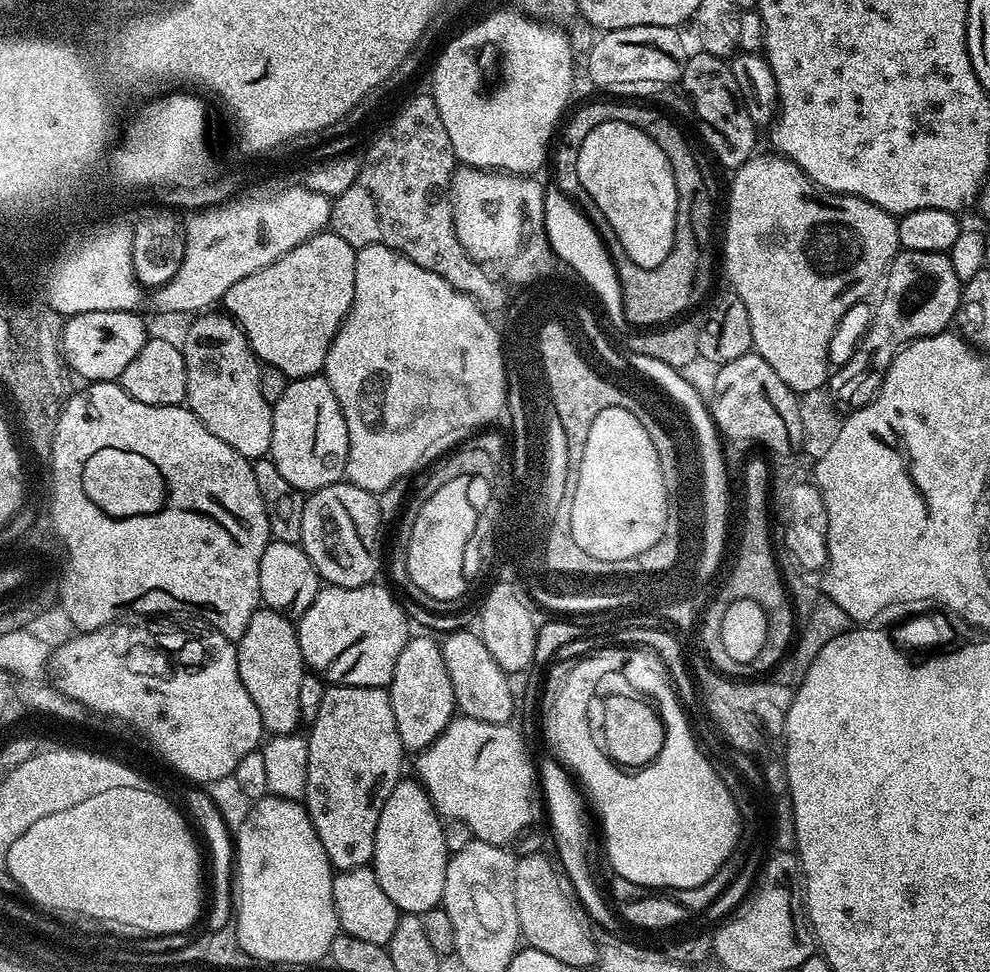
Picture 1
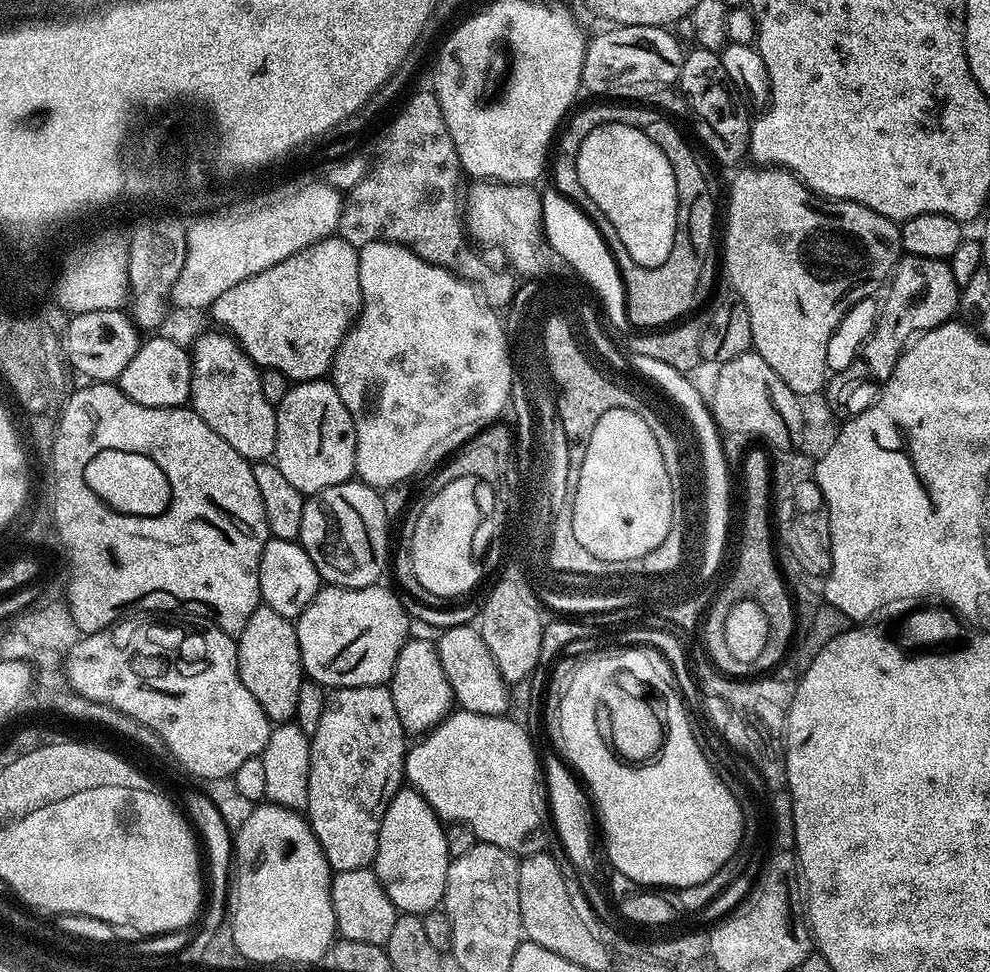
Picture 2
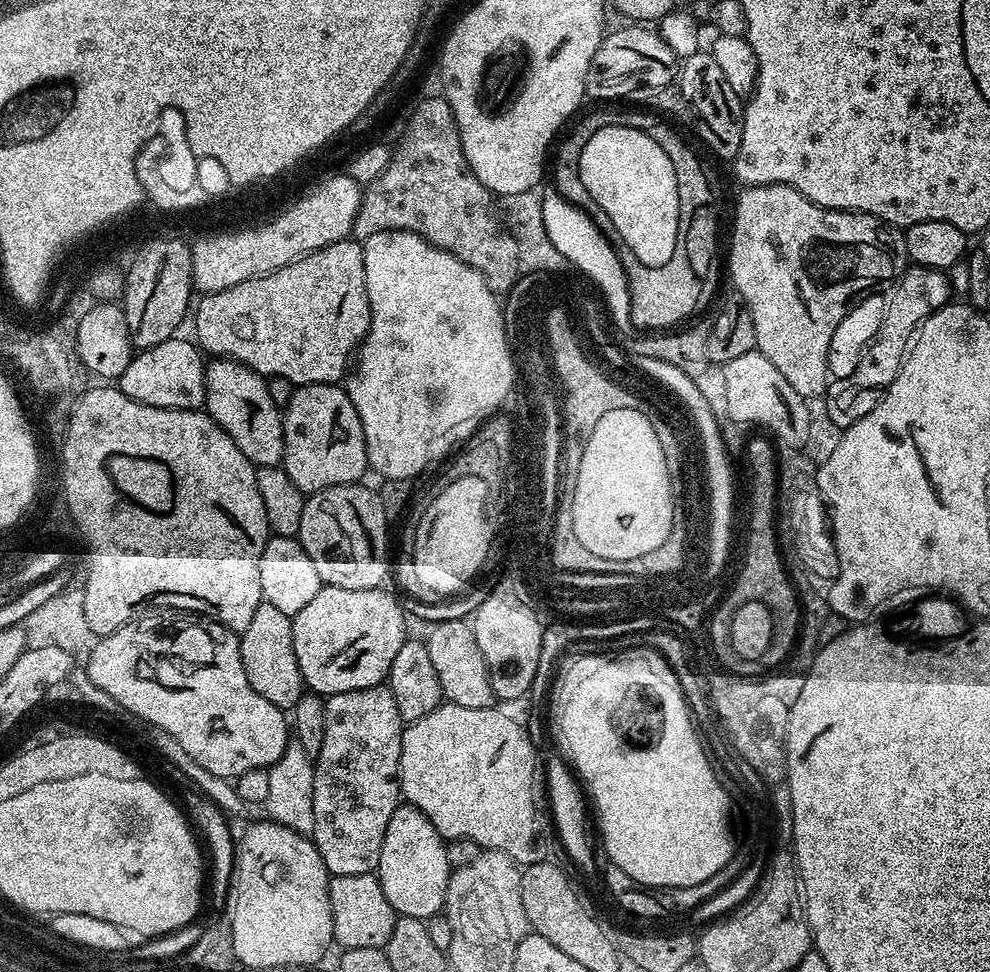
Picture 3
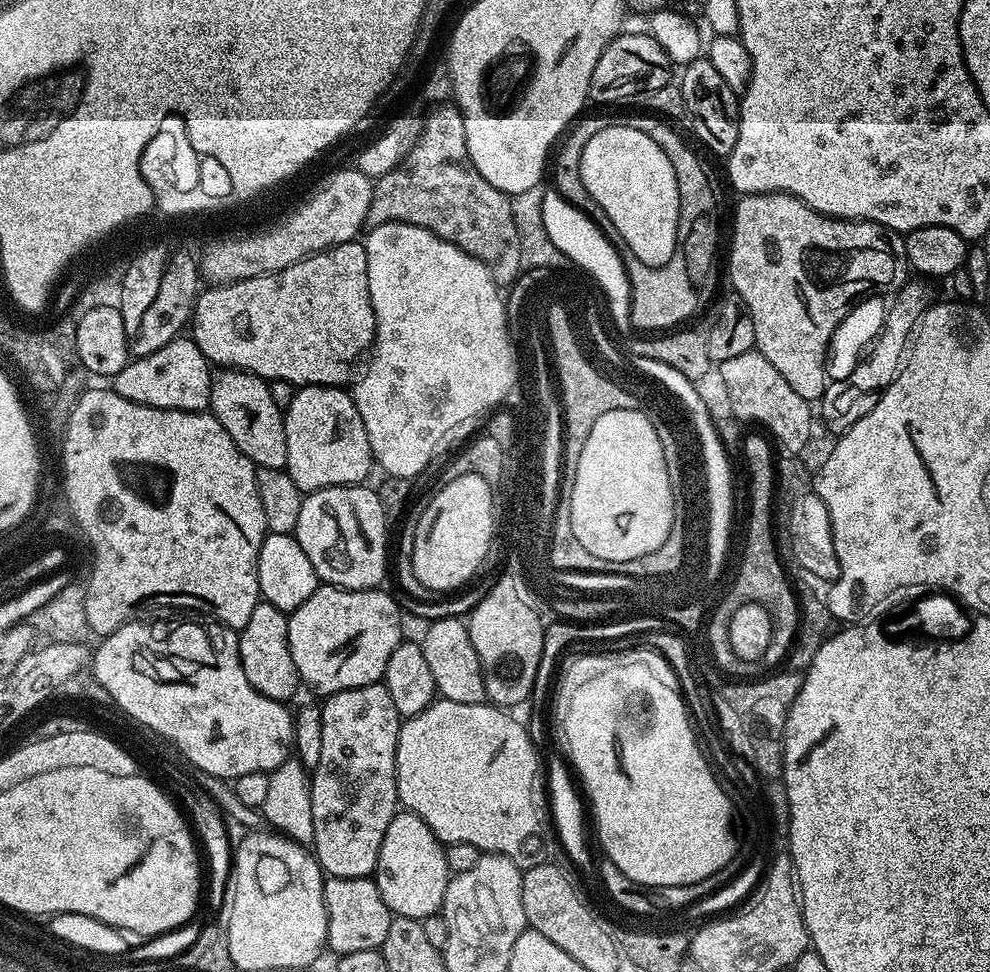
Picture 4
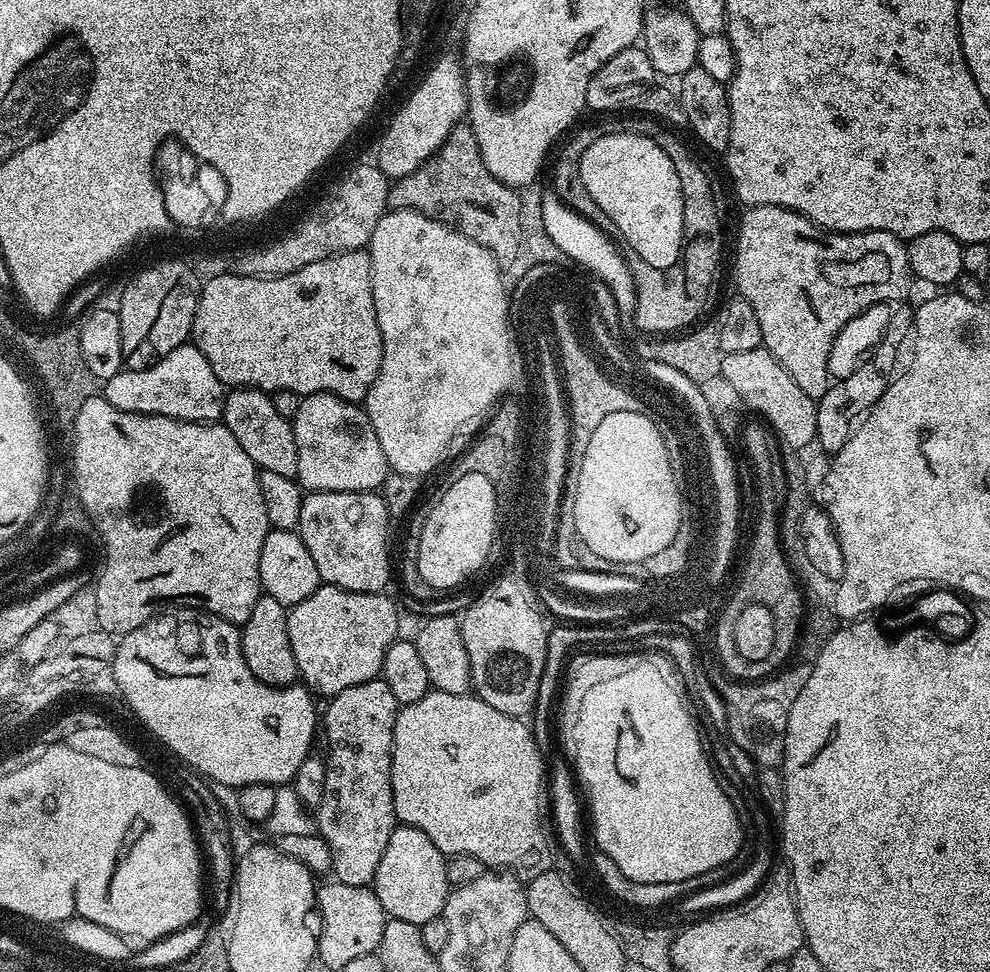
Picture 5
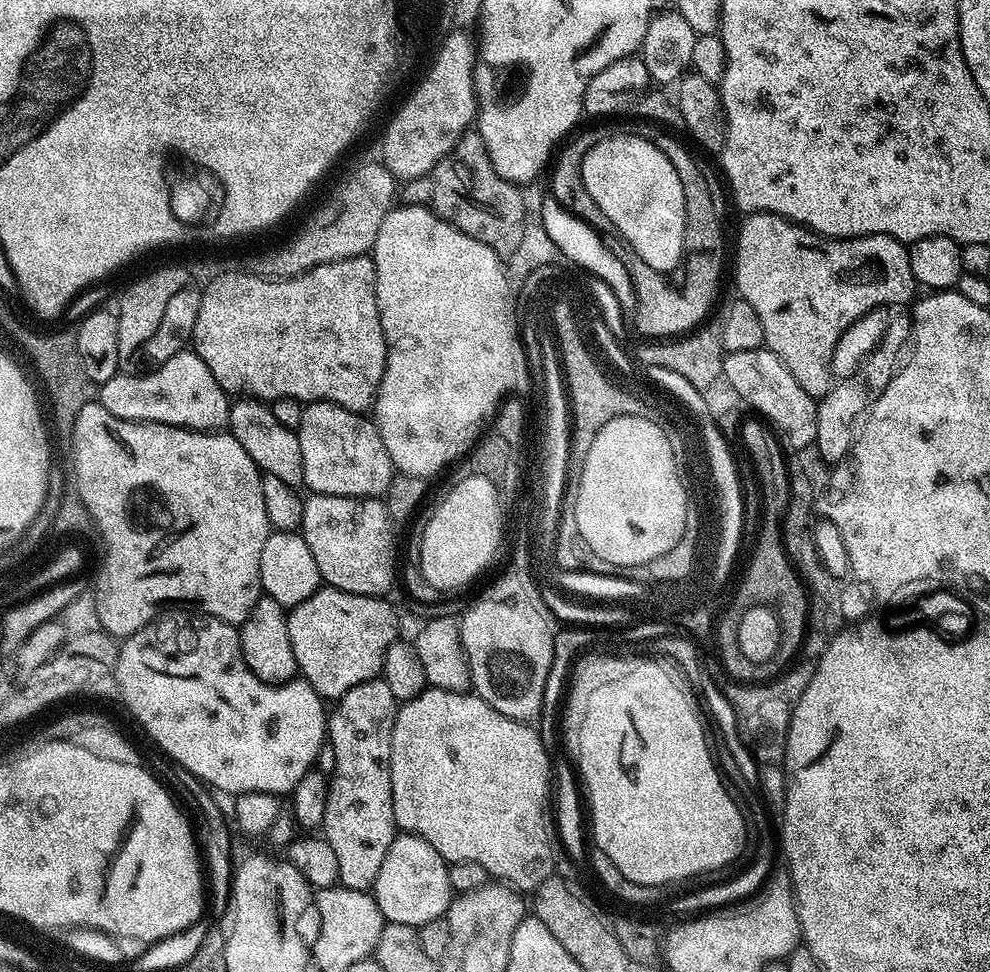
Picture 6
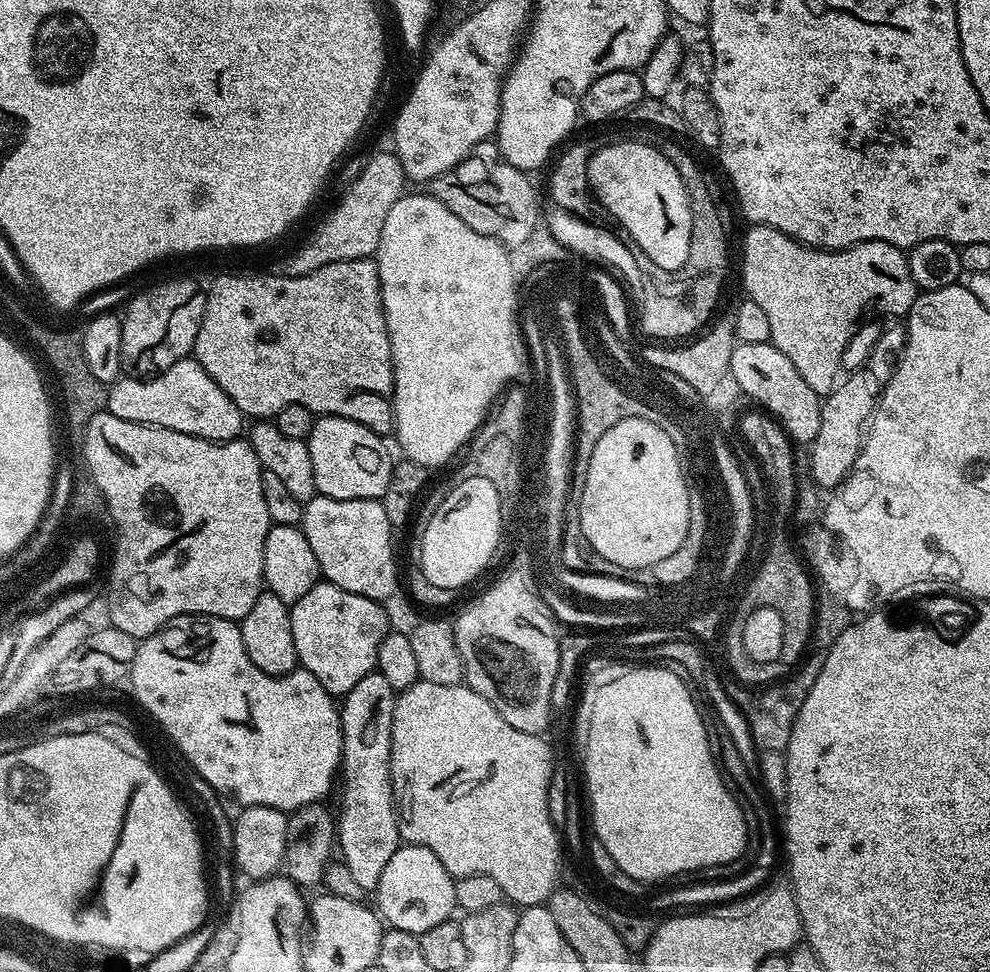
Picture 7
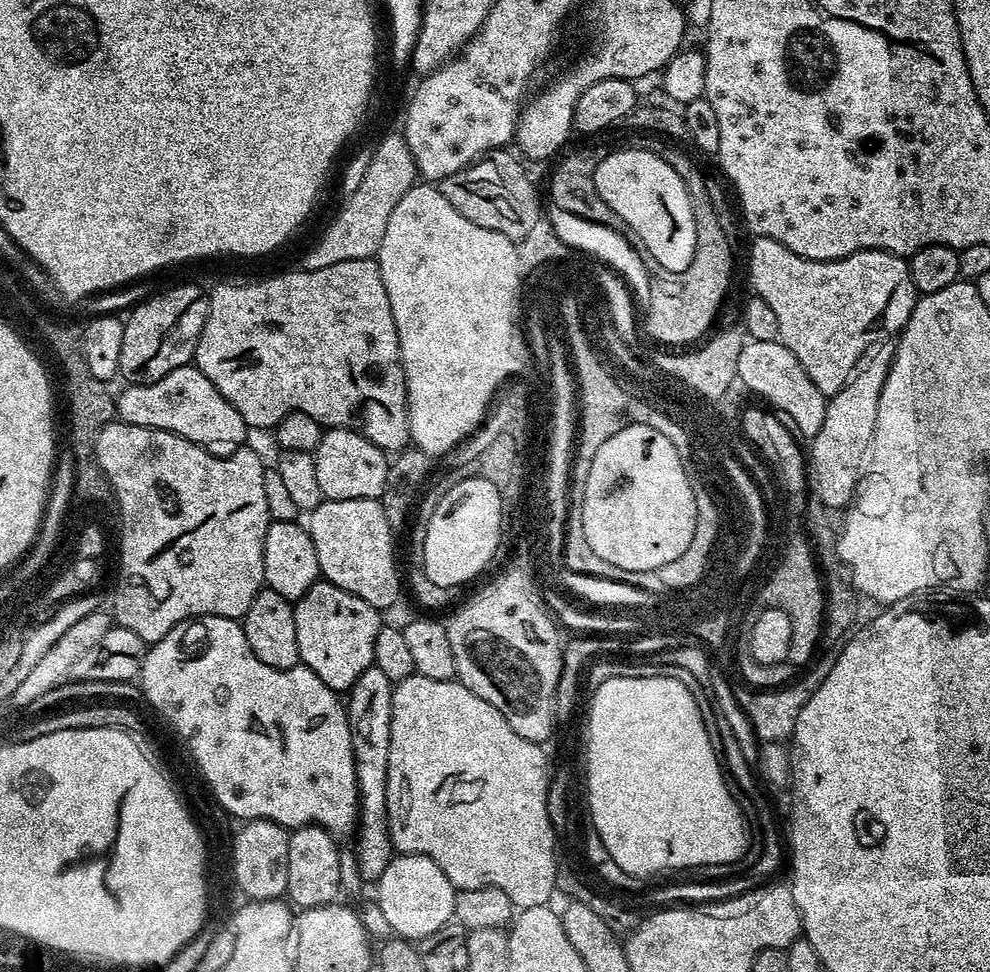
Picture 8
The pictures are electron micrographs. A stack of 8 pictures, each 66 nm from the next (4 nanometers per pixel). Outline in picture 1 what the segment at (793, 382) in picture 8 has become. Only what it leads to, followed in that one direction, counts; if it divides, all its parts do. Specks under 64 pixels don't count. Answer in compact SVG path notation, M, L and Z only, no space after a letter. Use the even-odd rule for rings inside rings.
M751 351L742 358L734 358L734 362L719 365L715 372L710 411L721 437L728 440L746 439L780 456L801 451L803 428L797 393L788 388L786 382L774 374L774 370L770 370L770 362Z

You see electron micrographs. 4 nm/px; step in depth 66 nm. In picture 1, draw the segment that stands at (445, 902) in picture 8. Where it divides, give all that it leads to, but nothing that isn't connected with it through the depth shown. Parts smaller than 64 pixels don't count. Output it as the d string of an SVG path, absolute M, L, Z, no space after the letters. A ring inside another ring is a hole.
M401 779L394 786L390 798L386 798L386 806L382 806L370 866L376 871L382 891L401 913L419 914L443 901L450 853L442 838L444 825L440 813L419 779L411 779Z

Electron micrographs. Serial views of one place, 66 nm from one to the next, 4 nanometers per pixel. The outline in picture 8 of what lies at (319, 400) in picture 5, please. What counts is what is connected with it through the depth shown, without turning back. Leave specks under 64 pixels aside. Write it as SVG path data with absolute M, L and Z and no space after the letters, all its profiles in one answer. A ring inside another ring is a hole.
M329 428L316 447L318 486L329 500L380 500L386 490L389 457L362 434L349 428Z

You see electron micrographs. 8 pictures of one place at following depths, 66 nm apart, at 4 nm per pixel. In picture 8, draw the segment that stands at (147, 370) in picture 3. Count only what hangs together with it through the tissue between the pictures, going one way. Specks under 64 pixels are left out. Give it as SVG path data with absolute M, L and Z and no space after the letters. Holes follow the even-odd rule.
M195 366L170 370L170 374L158 378L152 384L146 384L142 388L131 388L131 390L119 393L115 397L115 415L125 424L137 424L147 428L166 430L178 434L190 442L205 446L216 446L212 444L240 446L247 441L244 439L250 435L250 429L244 423L242 414L238 414L238 410L234 410L234 406L230 406L230 402L226 402L226 398L222 398L222 394L214 386L214 382L210 382L210 378L206 378L206 374L199 372Z

